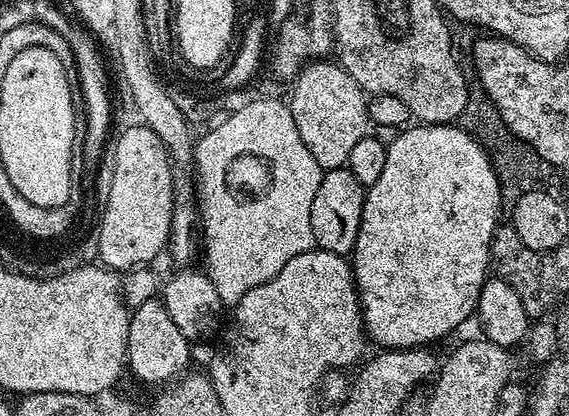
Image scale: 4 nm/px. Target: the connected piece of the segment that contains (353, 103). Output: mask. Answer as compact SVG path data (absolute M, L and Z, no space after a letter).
M320 58L315 62L305 63L297 71L291 81L292 100L288 105L295 126L309 147L328 146L332 154L348 155L355 143L368 134L369 97L339 63L327 64L328 62L327 59Z

